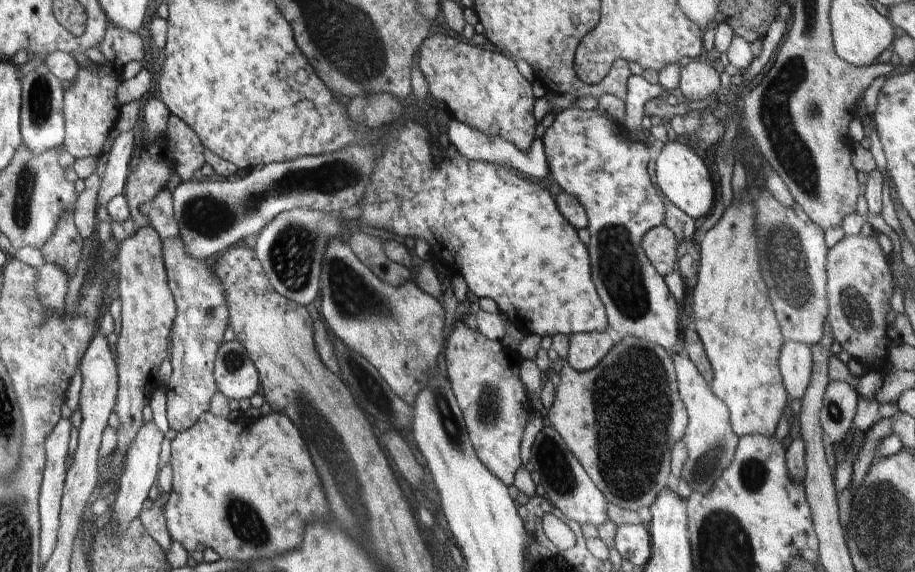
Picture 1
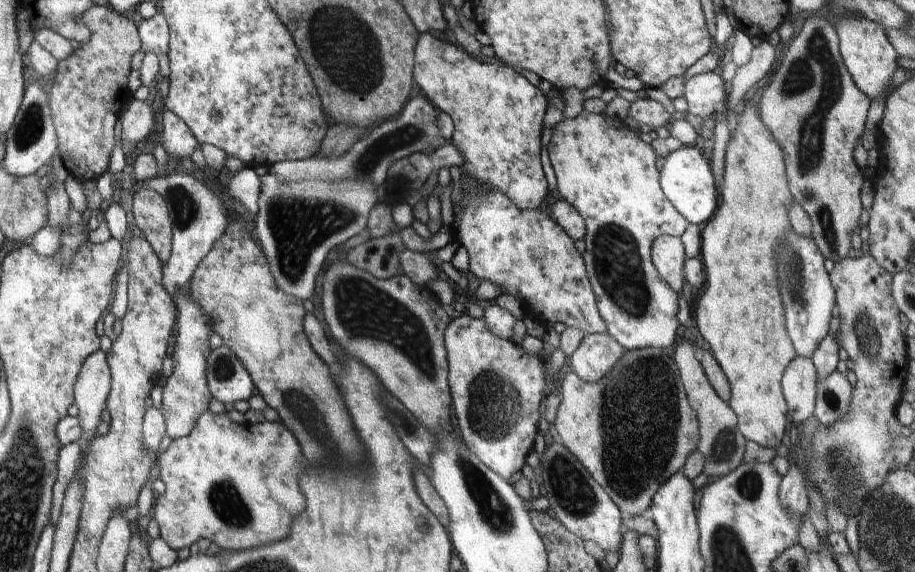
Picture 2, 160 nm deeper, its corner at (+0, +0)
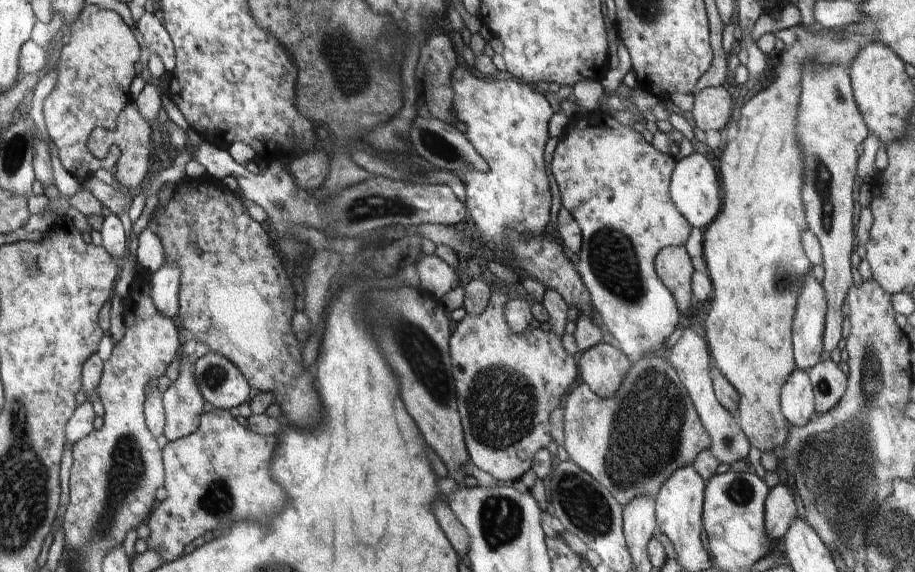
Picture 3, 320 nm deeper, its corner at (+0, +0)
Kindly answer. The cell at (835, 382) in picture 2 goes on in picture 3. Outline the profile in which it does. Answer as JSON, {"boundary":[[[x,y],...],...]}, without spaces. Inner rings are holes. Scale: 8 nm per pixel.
{"boundary":[[[826,355],[807,373],[812,383],[816,412],[828,412],[844,396],[849,383],[847,375]]]}

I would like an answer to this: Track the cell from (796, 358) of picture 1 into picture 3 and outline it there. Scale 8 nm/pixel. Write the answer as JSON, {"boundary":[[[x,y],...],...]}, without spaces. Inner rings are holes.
{"boundary":[[[795,371],[790,374],[782,386],[780,395],[782,414],[794,426],[804,426],[816,413],[815,398],[807,371]]]}

